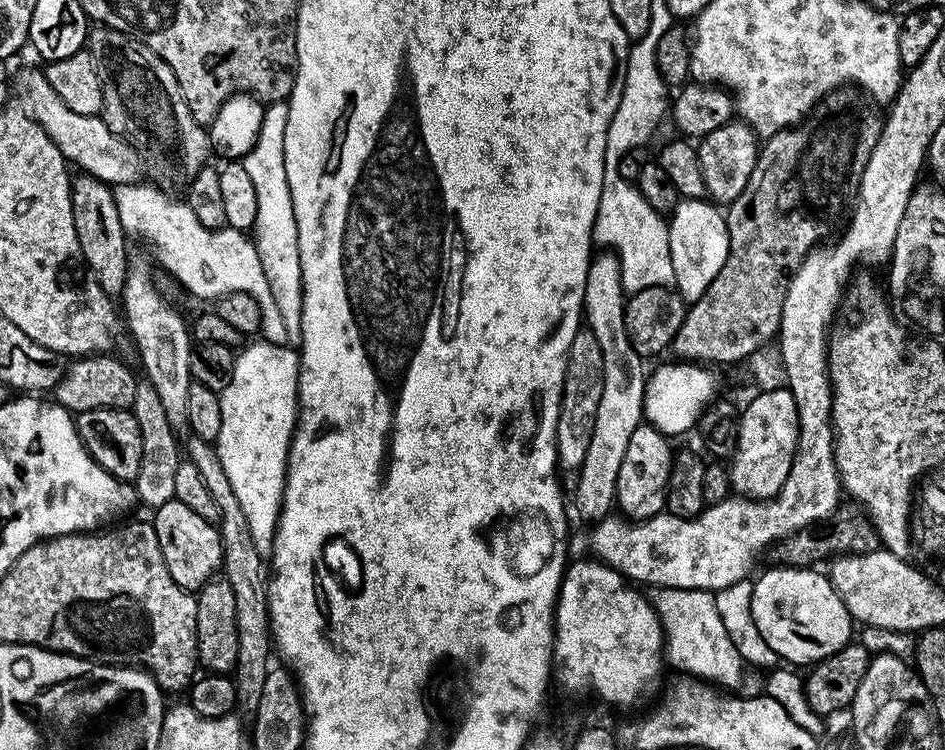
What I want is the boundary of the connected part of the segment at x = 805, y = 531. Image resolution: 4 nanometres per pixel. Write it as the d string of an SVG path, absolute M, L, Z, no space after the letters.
M841 502L838 507L821 520L819 524L812 524L809 528L802 528L786 538L771 545L771 563L785 568L812 568L819 560L827 561L837 556L861 556L871 552L881 551L882 545L878 538L878 530L872 525L868 513L855 502Z

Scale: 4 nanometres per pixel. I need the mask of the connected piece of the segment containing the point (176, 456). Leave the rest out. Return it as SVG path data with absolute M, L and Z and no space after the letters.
M140 378L136 381L134 402L130 411L138 418L138 430L142 430L142 470L138 470L134 481L136 499L149 510L160 508L166 502L176 499L174 494L174 478L182 459L182 444L176 441L177 429L170 426L166 413L162 410L162 401L158 398L158 390L150 381Z

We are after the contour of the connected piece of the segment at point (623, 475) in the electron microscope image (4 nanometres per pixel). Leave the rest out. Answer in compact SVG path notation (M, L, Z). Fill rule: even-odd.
M642 422L634 430L626 454L622 457L622 467L616 479L615 507L629 520L648 520L665 511L664 499L668 493L668 475L674 463L674 448L671 448L669 437L662 435L647 422Z

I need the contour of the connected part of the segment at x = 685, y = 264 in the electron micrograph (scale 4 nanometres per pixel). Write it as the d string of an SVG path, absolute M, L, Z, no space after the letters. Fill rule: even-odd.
M681 198L666 223L670 238L670 262L674 262L675 291L679 292L685 302L702 298L702 294L706 294L706 286L718 278L718 270L722 270L730 250L725 213L707 199Z

